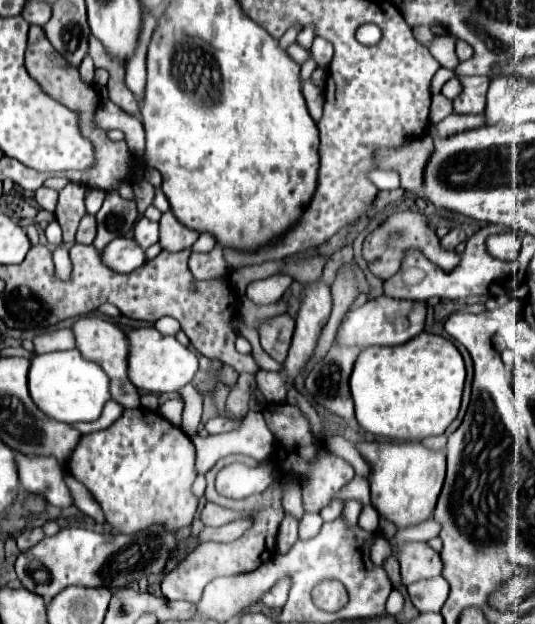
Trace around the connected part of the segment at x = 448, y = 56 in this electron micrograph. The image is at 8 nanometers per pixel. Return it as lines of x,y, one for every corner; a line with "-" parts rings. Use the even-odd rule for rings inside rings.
435,36
431,44
431,54
443,68
455,70
459,66
459,60
455,56
455,40
451,36

